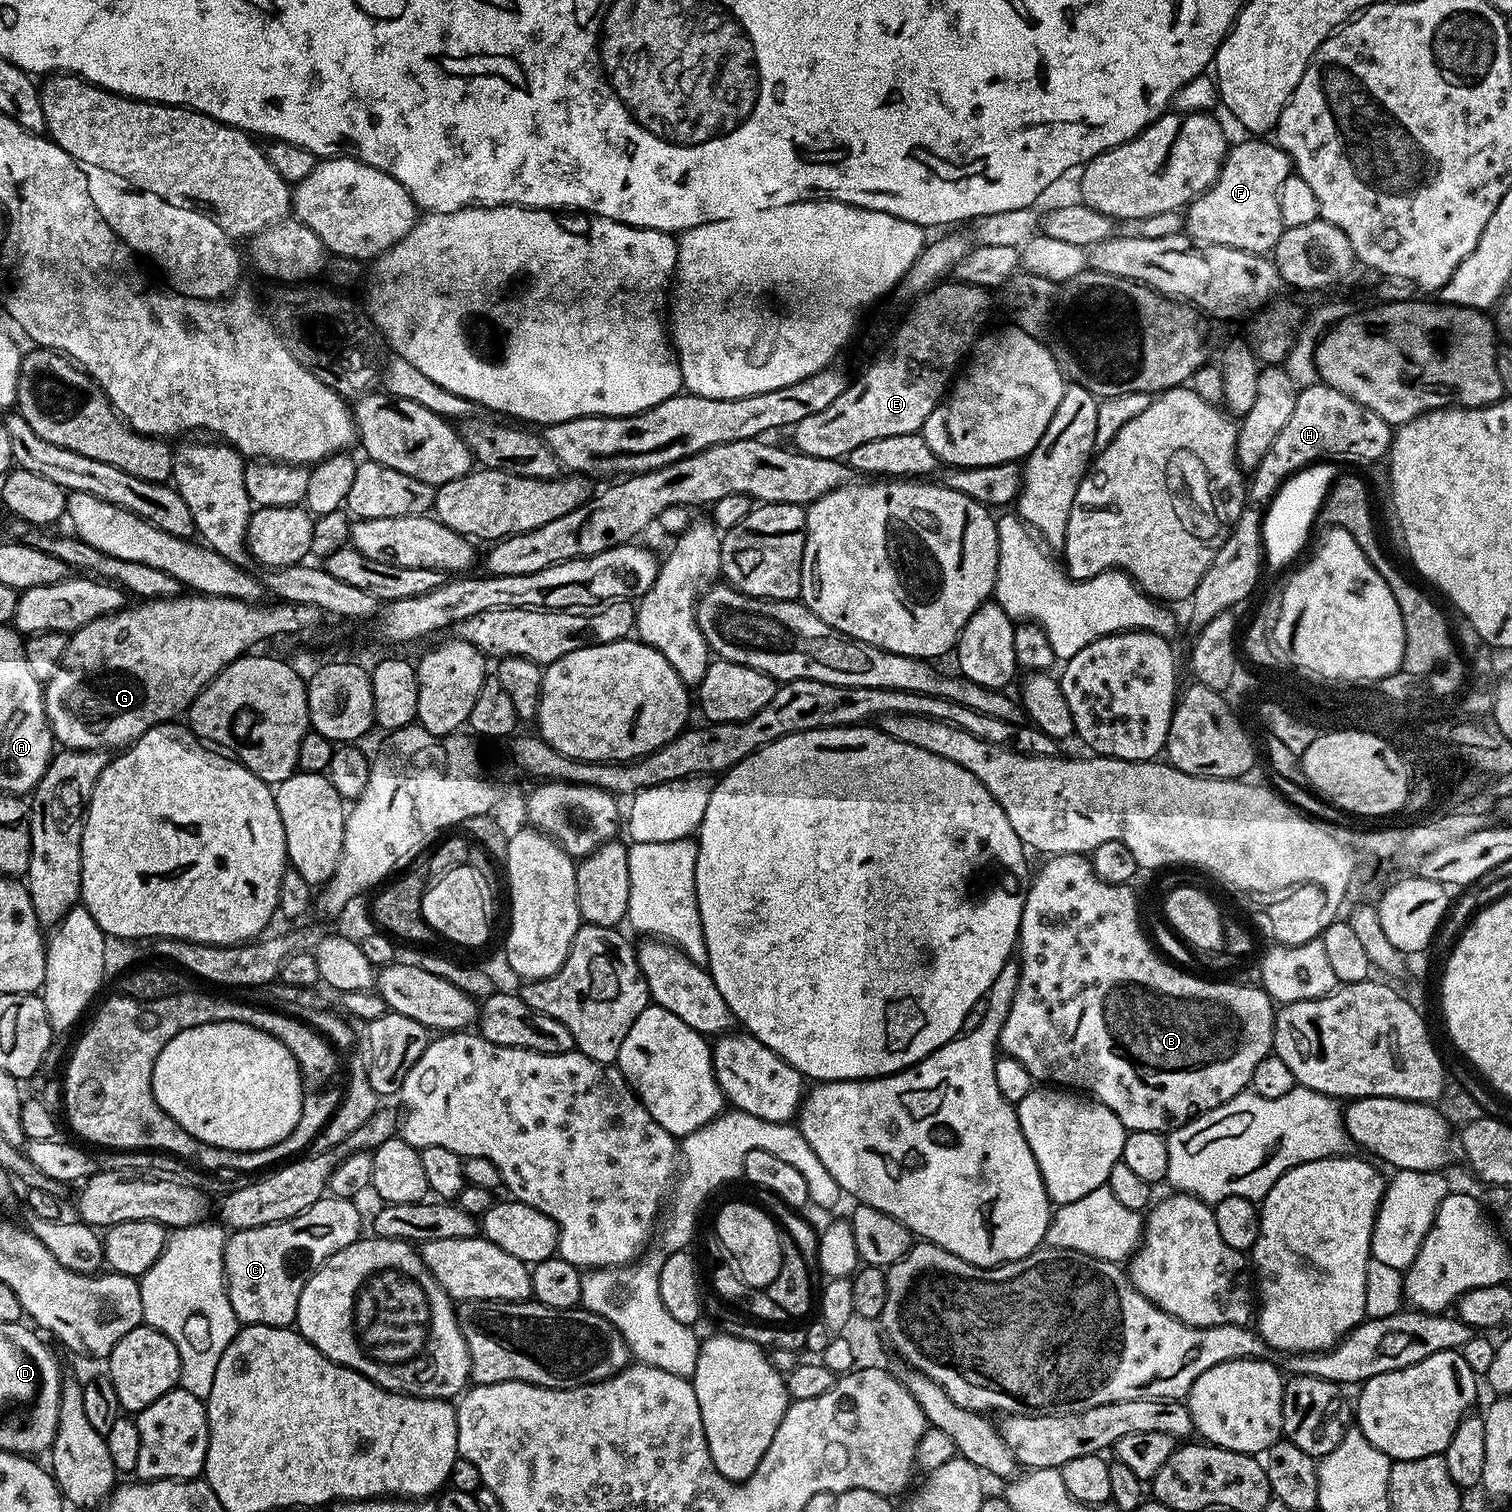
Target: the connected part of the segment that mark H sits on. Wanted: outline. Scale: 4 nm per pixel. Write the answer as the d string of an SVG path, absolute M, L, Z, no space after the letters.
M1323 382L1309 388L1301 387L1298 402L1294 402L1294 411L1290 413L1286 426L1282 426L1278 438L1274 438L1266 456L1258 462L1247 481L1246 500L1256 500L1256 504L1264 508L1289 476L1317 461L1357 460L1360 464L1383 461L1392 446L1393 435L1393 425L1378 418L1374 410L1347 396L1341 388Z

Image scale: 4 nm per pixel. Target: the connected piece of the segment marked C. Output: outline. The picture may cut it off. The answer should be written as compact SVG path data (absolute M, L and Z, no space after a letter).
M325 1195L314 1206L302 1210L294 1218L286 1218L282 1222L274 1222L266 1226L235 1229L224 1242L224 1283L228 1285L230 1306L234 1310L237 1321L241 1325L257 1324L258 1326L274 1326L287 1328L295 1325L298 1314L298 1298L302 1298L302 1290L306 1282L330 1257L338 1254L338 1250L346 1250L355 1240L361 1239L360 1212L351 1199Z

